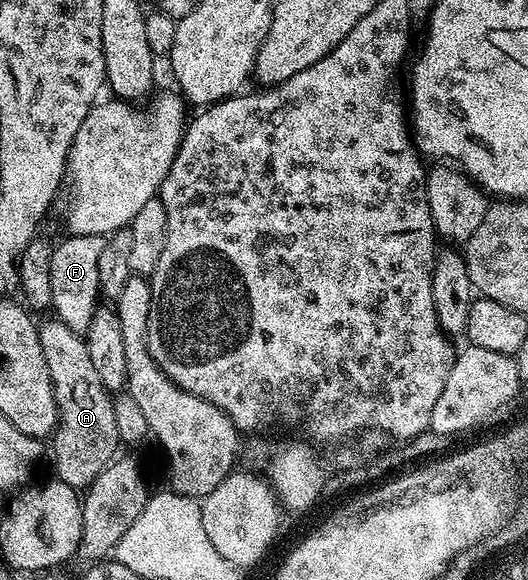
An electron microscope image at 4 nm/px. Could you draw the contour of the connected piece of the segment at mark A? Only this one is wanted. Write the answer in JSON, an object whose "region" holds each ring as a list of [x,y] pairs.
{"region":[[[56,318],[42,319],[37,333],[47,358],[47,370],[51,374],[57,403],[57,430],[51,437],[53,464],[57,467],[55,476],[75,489],[84,490],[118,455],[113,400],[103,382],[99,382],[99,373],[91,362],[82,333],[71,330],[71,326]]]}

